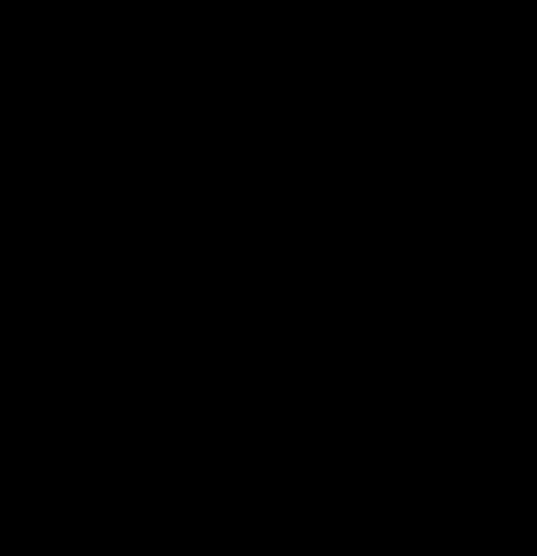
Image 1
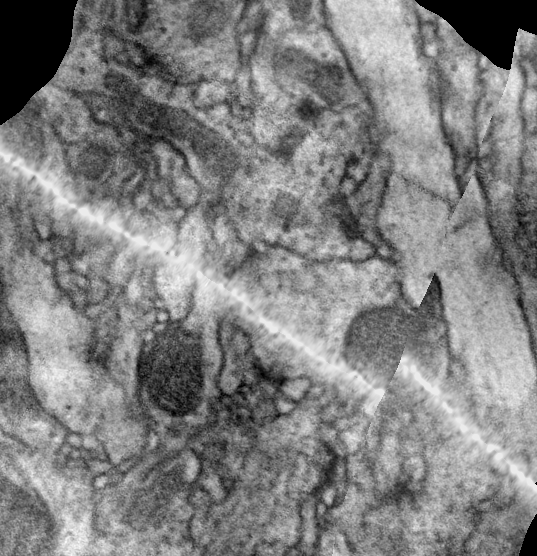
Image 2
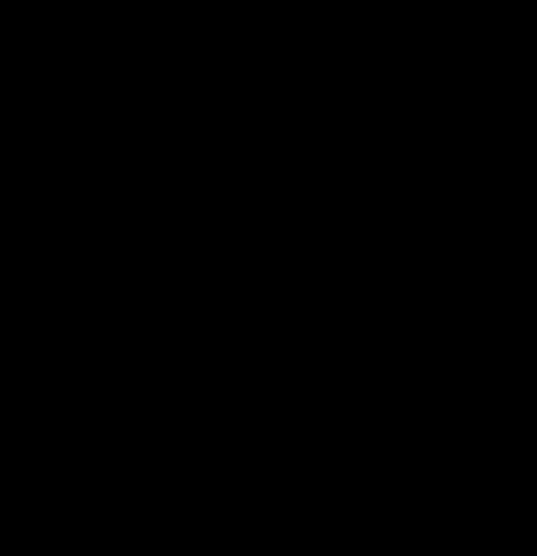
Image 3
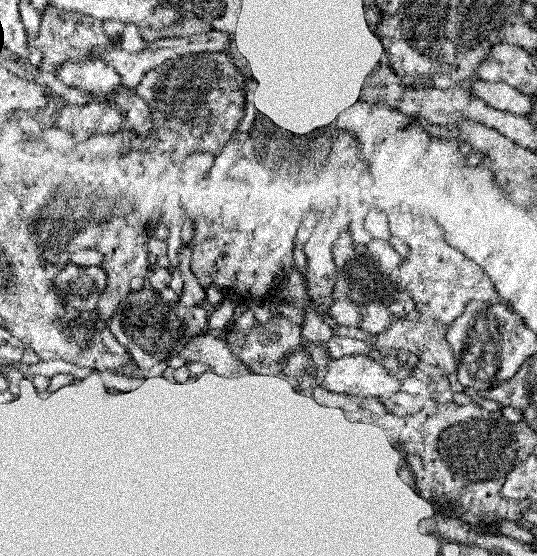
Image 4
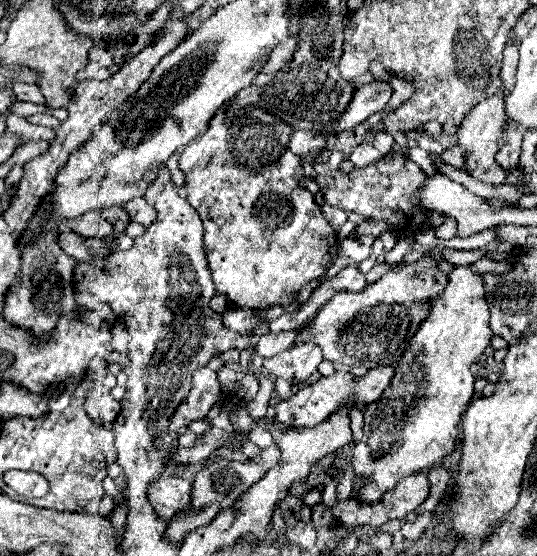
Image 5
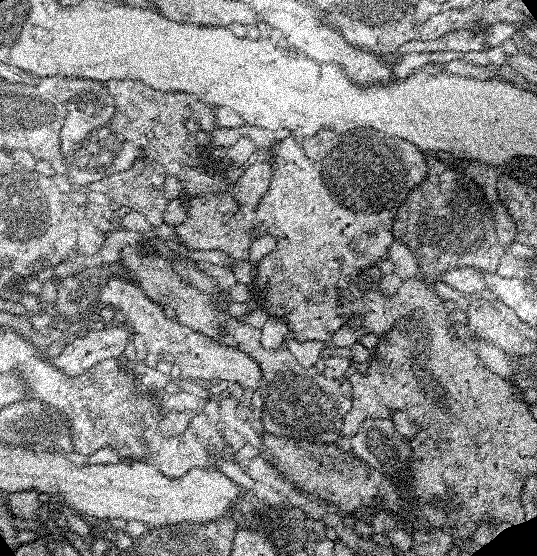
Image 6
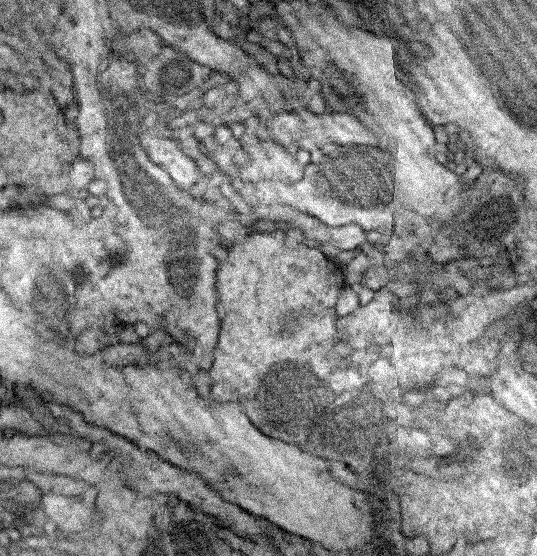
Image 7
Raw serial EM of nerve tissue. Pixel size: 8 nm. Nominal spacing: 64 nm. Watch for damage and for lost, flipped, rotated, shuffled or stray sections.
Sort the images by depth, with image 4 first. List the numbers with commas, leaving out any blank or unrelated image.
4, 6, 2, 7, 5

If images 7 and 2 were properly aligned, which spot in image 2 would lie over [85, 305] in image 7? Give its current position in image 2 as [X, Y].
[339, 123]

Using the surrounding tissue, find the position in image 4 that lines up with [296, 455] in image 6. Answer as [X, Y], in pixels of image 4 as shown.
[113, 361]

